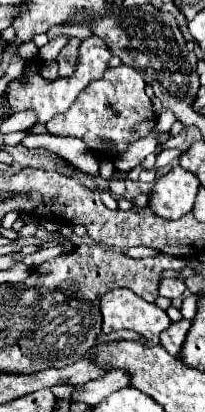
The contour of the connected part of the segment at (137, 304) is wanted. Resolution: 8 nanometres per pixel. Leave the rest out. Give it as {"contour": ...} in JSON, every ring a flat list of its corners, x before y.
{"contour":[[111,289,101,301,103,333,129,329,139,333,147,343,157,345,159,333,171,325,171,319,155,303,147,303,127,289]]}

